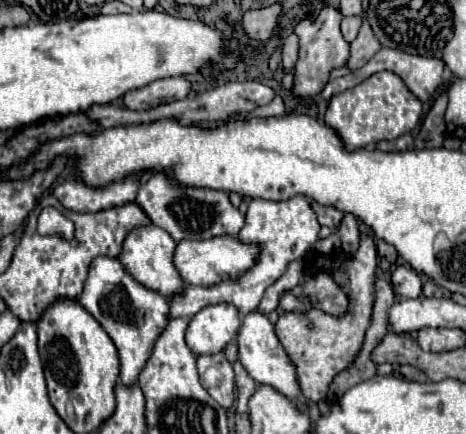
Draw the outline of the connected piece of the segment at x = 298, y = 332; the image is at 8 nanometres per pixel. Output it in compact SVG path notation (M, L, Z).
M362 238L360 248L354 254L344 256L342 272L338 272L334 278L350 300L350 310L346 316L334 318L322 310L312 308L308 310L306 318L286 312L276 322L278 340L286 348L290 360L296 364L300 390L308 402L320 402L322 398L326 398L328 386L334 380L334 376L352 366L364 344L364 334L370 326L370 314L374 306L374 282L376 282L376 264L378 264L376 260L378 256L372 238Z

